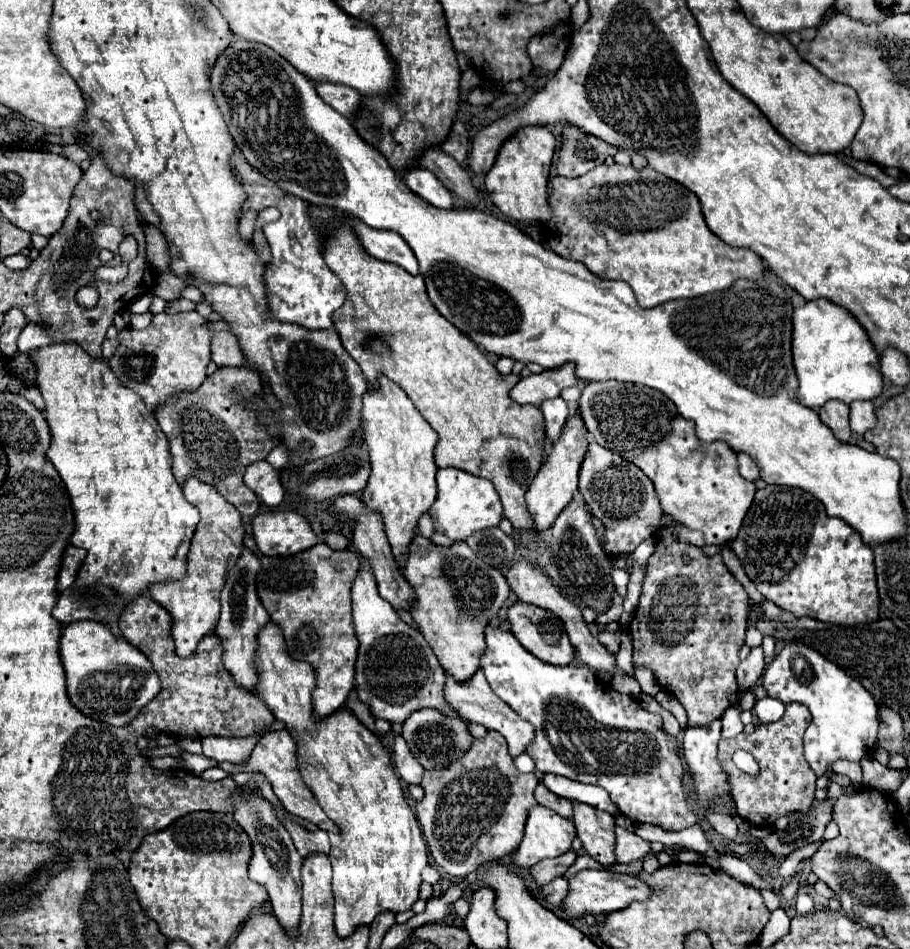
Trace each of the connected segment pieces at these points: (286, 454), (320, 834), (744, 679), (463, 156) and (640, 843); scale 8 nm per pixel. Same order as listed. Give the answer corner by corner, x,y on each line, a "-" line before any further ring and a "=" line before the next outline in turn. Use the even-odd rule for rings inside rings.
279,444
275,446
269,456
267,456
267,462
273,466
273,468
285,468
285,464
289,462
291,458
291,448
287,448
285,444
=
275,806
275,812
277,812
279,820
287,826
287,830
289,830
289,834
291,834
291,838
293,838
293,842
295,842
295,846
297,846
297,850
299,850
301,856
307,856
311,852
329,854
329,836
327,836
327,832
323,832
323,830
309,832
303,826
293,824
291,818
287,818
281,808
=
751,648
751,654
737,668
737,684
741,690
749,690
757,684
765,670
765,658
761,648
=
455,120
451,126
449,136
441,142
439,146
443,152
451,154
459,164
463,164
467,160
467,150
469,150
469,134
467,128
461,120
=
615,826
615,856
619,864
629,864
631,860
641,860
649,854
649,842
639,838
637,834
627,832
627,828

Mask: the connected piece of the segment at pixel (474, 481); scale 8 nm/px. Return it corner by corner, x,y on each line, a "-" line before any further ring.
443,468
437,470
437,500
433,502
429,516
437,532
445,534
451,540
465,540
469,534
497,526
503,518
503,506
499,494
495,492
493,484
485,478
467,474
457,468

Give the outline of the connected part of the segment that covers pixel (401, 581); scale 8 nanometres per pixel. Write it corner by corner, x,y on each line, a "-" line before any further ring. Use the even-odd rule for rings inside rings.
345,494
345,496
337,496
333,500
333,510
341,516
345,516
347,520
353,522
353,546
355,550
359,552
359,556
363,560
369,562
371,566
371,572
377,580
377,588
379,588
379,594
393,606
393,608
409,608
411,604
411,598
415,598
413,594
413,588
407,584
407,580
403,578
403,574
399,572
397,568
397,562
391,554
391,546
387,542
387,536
385,536
385,528
383,528
383,518
377,510
371,510
359,496
355,494

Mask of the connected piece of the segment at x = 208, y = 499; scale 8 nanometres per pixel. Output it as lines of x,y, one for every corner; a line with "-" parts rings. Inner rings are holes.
189,478
183,484
183,494
201,514
201,520
191,538
191,548
187,552
187,572
181,580
155,582
149,588
149,594
155,602
167,608
167,612
171,612
175,652
179,656
191,656
197,648
197,642
217,626
219,594
225,586
229,566
233,566
241,554
245,528
239,510
235,510
235,506
229,504
213,486
199,482
199,478

